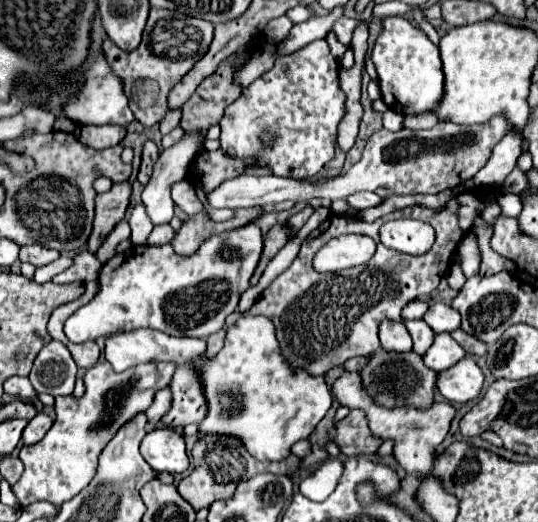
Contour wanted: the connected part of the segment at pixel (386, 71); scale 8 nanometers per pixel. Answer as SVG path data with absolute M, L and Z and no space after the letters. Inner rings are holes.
M389 16L383 20L383 32L375 42L371 60L379 74L379 88L383 102L403 116L433 112L443 100L445 74L437 46L427 38L425 32L411 26L403 16Z

